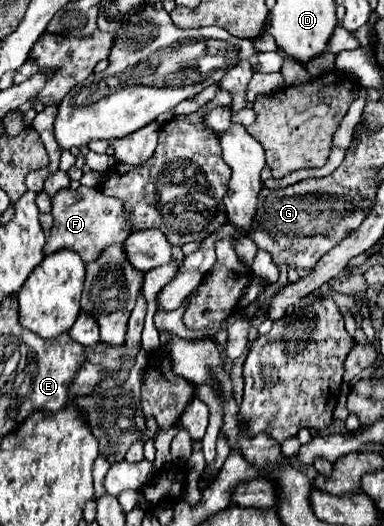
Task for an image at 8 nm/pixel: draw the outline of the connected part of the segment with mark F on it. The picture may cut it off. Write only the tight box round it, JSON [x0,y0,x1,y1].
[46,186,130,262]

